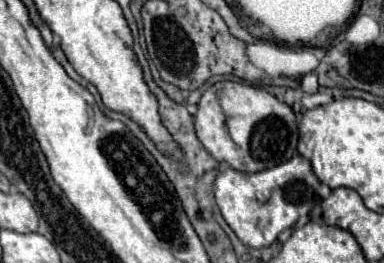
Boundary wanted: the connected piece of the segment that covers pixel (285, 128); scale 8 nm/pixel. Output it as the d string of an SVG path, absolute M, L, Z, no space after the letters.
M218 81L208 87L198 101L194 127L206 151L216 161L226 161L238 171L254 173L270 169L282 161L288 161L296 153L298 131L294 111L268 91L246 83Z

